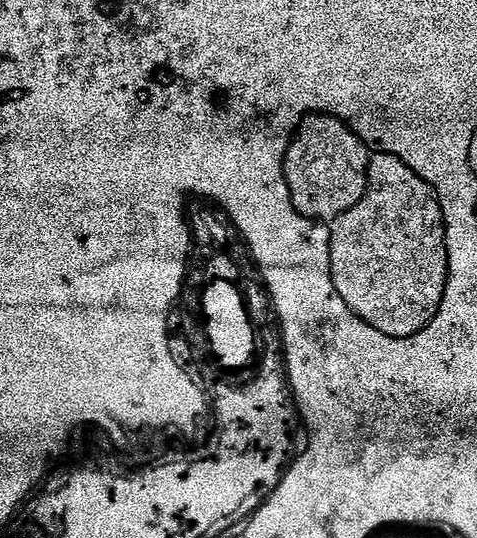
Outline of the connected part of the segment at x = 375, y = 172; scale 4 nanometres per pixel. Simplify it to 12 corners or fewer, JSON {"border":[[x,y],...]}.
{"border":[[373,152],[331,222],[338,295],[412,337],[448,282],[436,192]]}

